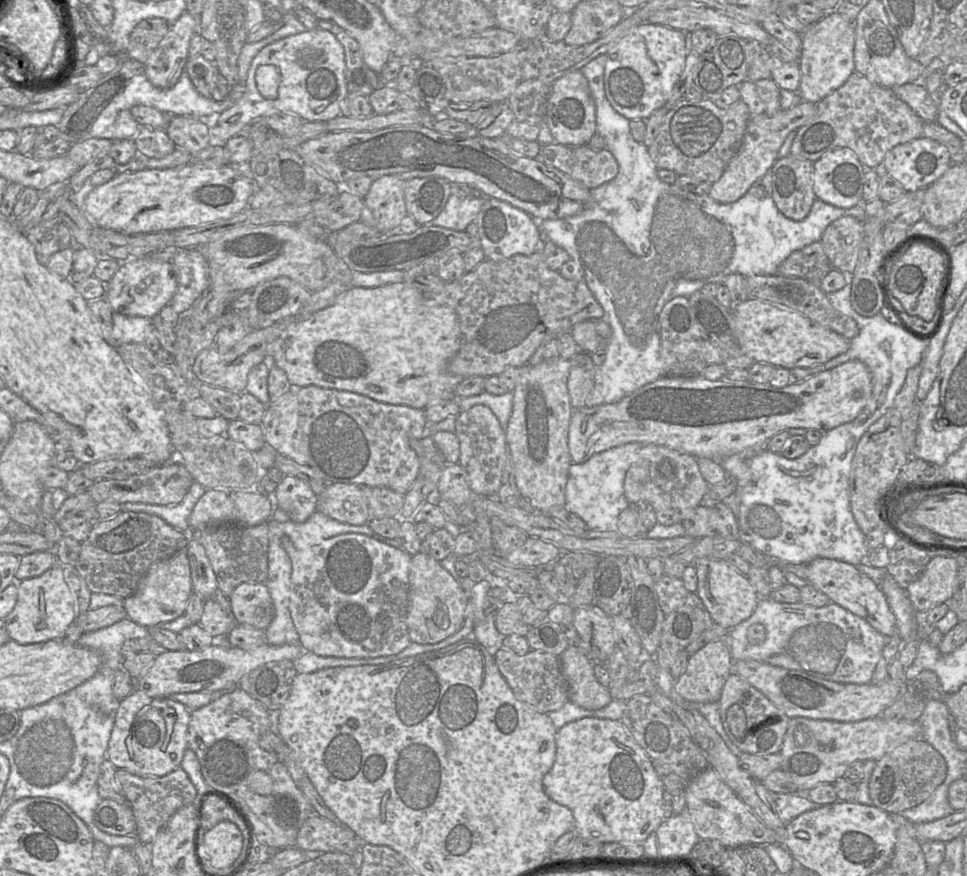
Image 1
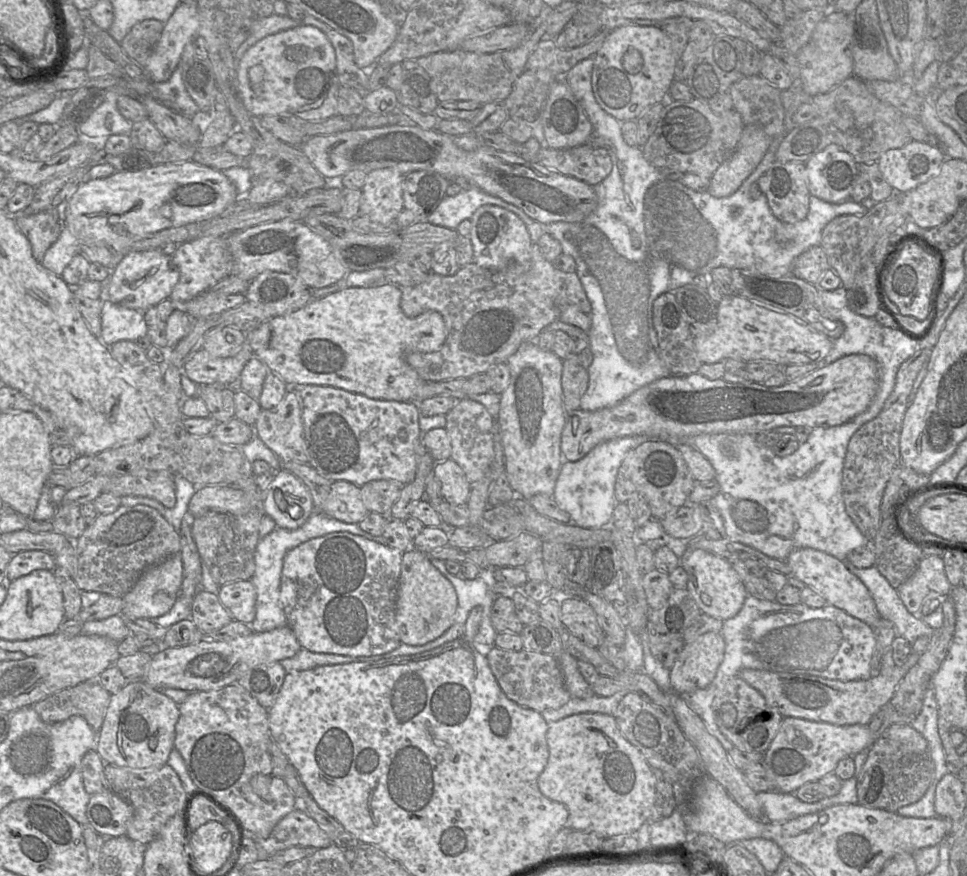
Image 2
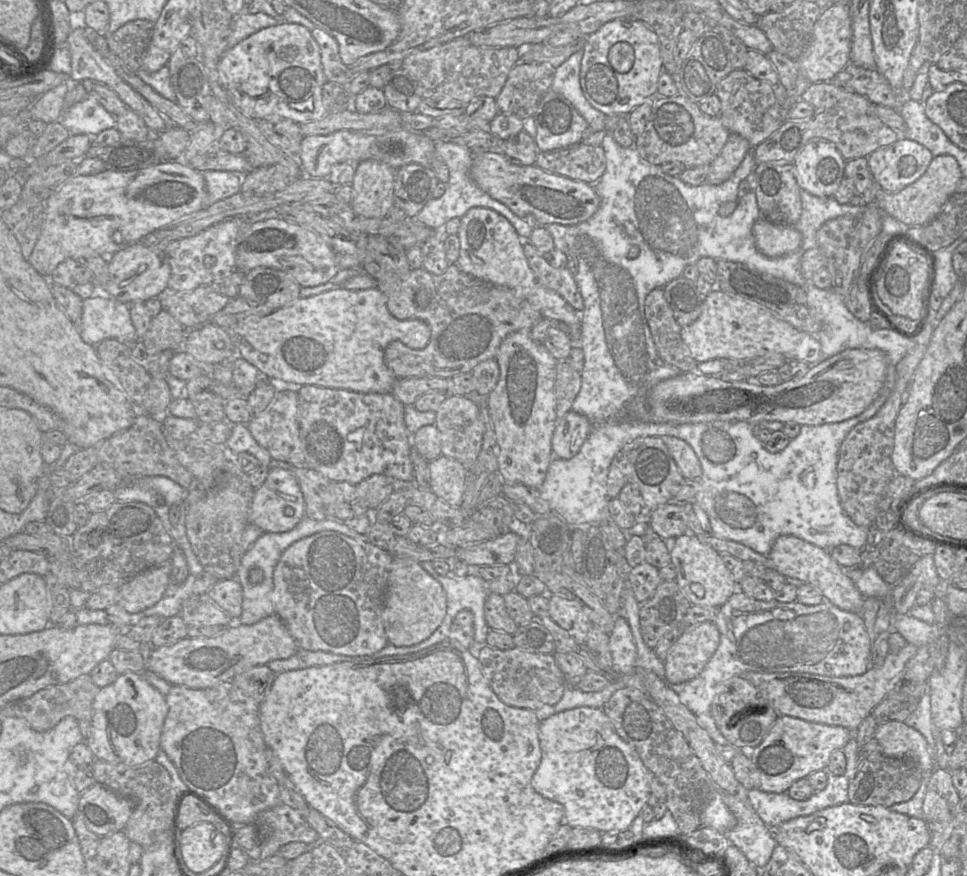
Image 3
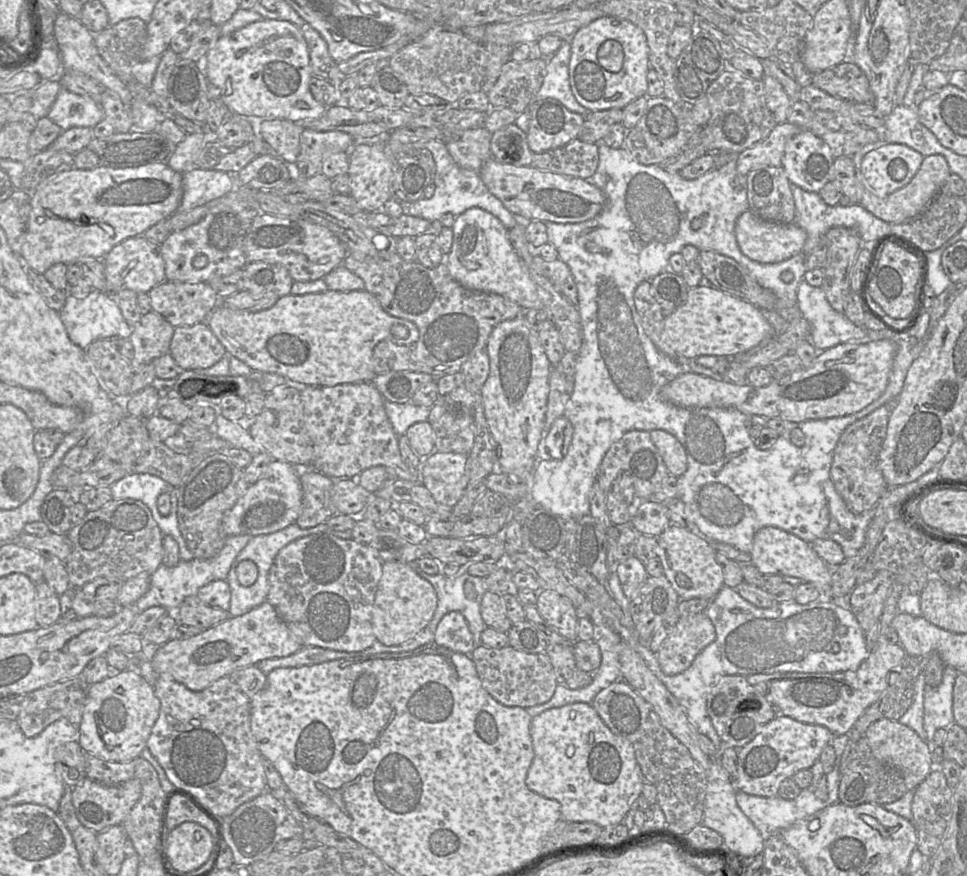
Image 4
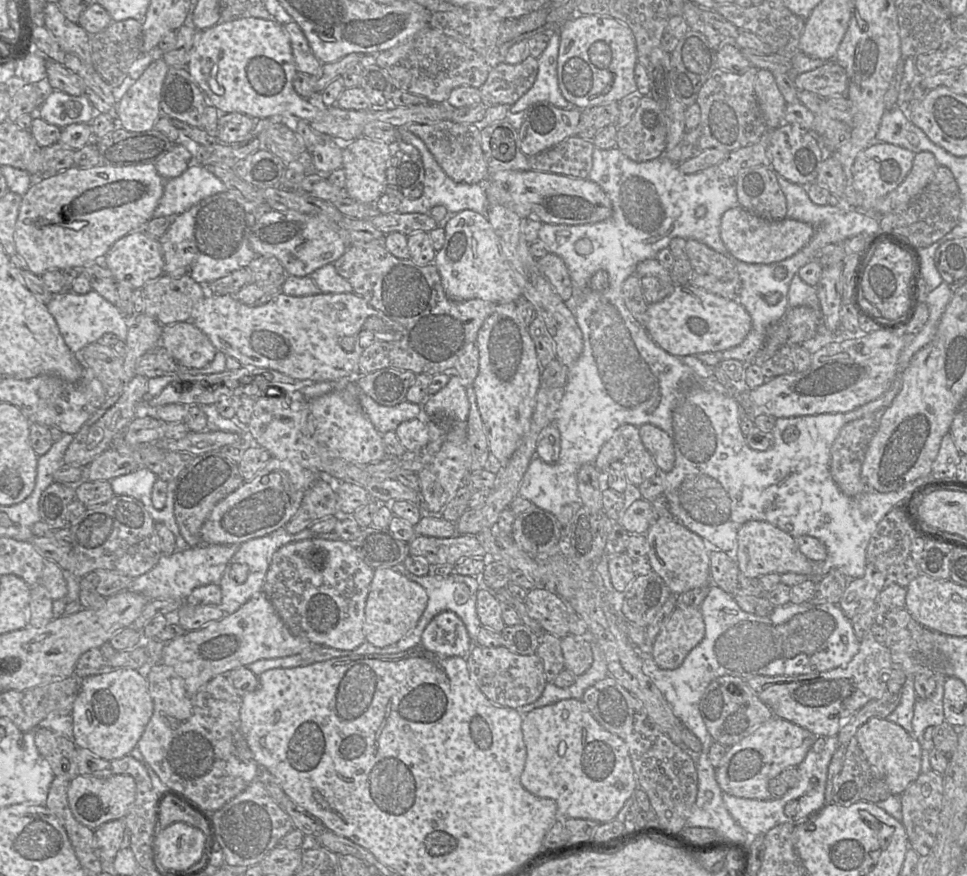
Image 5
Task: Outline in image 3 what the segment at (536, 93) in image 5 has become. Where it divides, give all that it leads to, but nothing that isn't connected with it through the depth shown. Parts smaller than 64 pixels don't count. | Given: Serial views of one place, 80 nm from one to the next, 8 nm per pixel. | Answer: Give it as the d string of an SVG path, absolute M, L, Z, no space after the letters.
M580 50L555 69L550 89L569 100L592 130L601 131L605 129L606 115L589 103L581 89L582 56L583 51Z

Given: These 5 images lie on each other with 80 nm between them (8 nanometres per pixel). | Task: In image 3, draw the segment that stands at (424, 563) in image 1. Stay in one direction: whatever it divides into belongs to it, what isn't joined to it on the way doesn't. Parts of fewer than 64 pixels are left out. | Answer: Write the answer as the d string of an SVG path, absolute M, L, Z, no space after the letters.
M395 557L388 574L382 609L382 622L388 643L405 647L422 642L442 624L446 611L447 597L442 585L416 560Z

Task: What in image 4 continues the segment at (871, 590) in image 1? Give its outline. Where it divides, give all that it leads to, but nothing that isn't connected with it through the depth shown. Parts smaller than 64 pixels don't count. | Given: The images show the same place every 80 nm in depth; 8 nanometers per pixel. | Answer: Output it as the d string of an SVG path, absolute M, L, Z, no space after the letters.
M767 526L759 529L753 538L753 545L749 552L751 563L763 574L791 576L814 584L821 592L822 598L832 598L831 567L812 549L809 543L796 535L780 528Z

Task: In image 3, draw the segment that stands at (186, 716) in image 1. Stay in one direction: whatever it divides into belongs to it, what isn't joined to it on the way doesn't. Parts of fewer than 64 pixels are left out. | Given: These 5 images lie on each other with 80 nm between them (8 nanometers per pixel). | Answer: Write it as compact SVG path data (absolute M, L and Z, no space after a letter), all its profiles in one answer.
M142 674L119 675L114 683L100 689L92 705L92 720L85 743L95 758L112 764L137 766L155 760L168 713L165 696Z

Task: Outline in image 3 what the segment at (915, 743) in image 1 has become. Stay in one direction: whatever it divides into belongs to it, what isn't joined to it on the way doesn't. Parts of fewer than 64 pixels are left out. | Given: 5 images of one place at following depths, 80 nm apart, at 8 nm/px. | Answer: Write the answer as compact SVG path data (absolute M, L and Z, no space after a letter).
M875 738L865 743L858 753L858 765L849 780L848 802L858 806L890 806L910 800L918 791L922 772L911 759L885 755Z

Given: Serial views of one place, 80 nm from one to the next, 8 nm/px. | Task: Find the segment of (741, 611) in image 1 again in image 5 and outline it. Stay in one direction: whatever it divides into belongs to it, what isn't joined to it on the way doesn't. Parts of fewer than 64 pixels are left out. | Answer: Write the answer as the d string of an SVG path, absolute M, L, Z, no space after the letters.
M658 518L644 534L648 542L647 559L673 594L711 585L709 549L704 539L675 519Z

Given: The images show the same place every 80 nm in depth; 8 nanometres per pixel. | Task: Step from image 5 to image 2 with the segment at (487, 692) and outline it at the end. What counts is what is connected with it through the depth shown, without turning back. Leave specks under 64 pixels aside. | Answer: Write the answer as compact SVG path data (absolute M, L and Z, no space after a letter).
M490 647L486 653L489 666L500 688L515 703L542 713L558 709L571 698L566 688L558 657L535 651L511 651Z

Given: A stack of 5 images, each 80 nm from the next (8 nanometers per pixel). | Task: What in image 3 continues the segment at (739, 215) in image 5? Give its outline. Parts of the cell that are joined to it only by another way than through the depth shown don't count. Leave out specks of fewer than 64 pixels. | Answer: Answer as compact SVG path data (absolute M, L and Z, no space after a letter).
M765 218L755 222L753 236L758 250L770 258L795 252L802 243L802 235L793 225L778 224Z

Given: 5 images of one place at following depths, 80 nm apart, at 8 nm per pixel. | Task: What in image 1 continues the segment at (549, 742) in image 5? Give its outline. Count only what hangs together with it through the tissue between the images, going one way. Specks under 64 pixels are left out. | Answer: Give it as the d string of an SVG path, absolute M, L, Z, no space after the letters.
M585 717L558 729L554 760L543 778L543 786L554 802L571 811L573 830L583 838L602 843L643 843L666 819L663 782L654 769L652 759L620 720Z

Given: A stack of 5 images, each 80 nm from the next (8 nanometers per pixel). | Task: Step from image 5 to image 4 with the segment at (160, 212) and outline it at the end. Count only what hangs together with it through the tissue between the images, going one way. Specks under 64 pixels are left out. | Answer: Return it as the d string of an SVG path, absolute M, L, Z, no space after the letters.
M193 168L183 173L182 197L177 212L188 212L236 188L236 176L224 171Z

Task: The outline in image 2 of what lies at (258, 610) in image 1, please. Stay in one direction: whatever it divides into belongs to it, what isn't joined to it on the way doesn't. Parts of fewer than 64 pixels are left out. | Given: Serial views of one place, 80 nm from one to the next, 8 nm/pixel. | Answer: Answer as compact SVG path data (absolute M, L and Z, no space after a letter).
M250 580L220 586L217 596L235 621L251 624L256 614L256 589Z

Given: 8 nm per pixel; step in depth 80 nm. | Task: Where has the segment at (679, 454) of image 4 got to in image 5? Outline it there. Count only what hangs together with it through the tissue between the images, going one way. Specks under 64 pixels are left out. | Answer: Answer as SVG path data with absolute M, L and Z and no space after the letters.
M644 424L639 427L641 441L652 455L660 472L669 472L675 464L675 451L671 437L662 429Z

